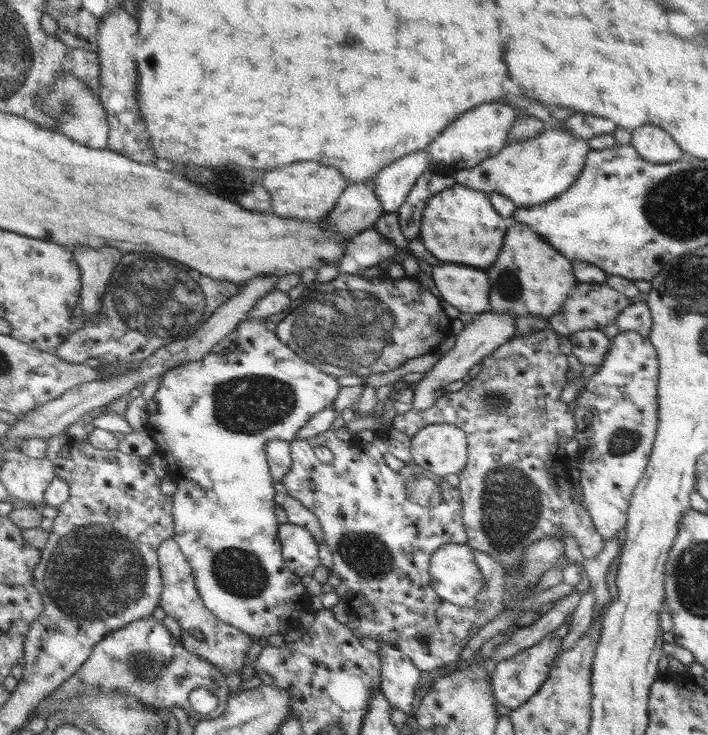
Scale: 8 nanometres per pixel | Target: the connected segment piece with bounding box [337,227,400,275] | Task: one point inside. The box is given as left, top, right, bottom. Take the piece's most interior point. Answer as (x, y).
(367, 247)

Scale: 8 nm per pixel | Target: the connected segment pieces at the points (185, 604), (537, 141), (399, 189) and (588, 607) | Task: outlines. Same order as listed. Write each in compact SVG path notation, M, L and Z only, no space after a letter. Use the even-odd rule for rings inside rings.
M169 538L159 548L158 556L160 560L160 570L162 571L163 592L161 597L161 608L166 616L175 618L183 630L182 644L186 650L205 658L213 666L217 666L226 677L229 674L241 674L245 670L245 664L250 662L247 652L251 648L254 640L252 636L241 631L236 626L223 622L223 619L217 618L211 610L207 608L205 602L199 593L194 568L191 567L189 559L174 538ZM197 628L201 631L204 638L199 642L193 638L191 630Z
M548 128L538 137L509 143L496 156L478 166L457 171L452 176L456 183L473 190L498 192L518 207L532 207L549 202L571 189L583 173L590 150L587 139L575 138L569 131Z
M427 150L418 151L393 162L376 174L373 178L375 192L377 198L381 200L384 212L386 214L397 212L405 204L419 176L431 170L432 166L434 164Z
M591 588L583 592L581 596L578 596L577 605L578 607L572 613L572 620L569 622L571 629L569 629L569 633L562 639L560 652L557 654L557 658L573 650L581 641L581 638L583 638L583 634L587 634L593 625L595 594L593 594Z

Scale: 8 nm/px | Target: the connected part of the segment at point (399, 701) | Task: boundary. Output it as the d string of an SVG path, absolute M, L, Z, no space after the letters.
M379 643L379 647L382 658L382 690L391 706L409 717L413 714L413 702L423 671L395 646Z

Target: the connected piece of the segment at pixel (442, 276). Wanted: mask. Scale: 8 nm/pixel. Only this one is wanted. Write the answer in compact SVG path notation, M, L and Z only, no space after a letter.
M439 263L432 267L432 277L445 305L453 312L477 315L490 310L491 280L487 272L461 263Z

